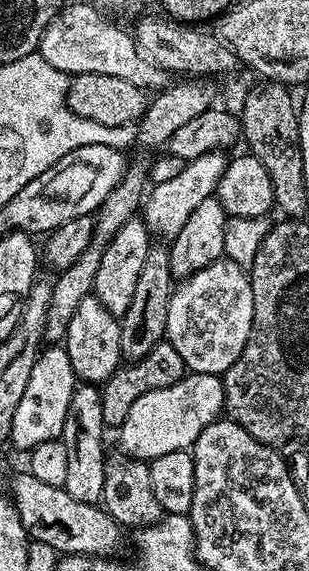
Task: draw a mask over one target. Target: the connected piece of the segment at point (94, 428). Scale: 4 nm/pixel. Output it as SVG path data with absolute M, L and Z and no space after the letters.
M89 383L75 384L72 403L68 403L68 415L64 419L64 431L60 438L64 451L68 451L68 475L66 476L65 488L72 499L80 499L80 503L98 505L102 500L104 483L106 482L106 459L108 450L102 446L102 390L97 385Z

